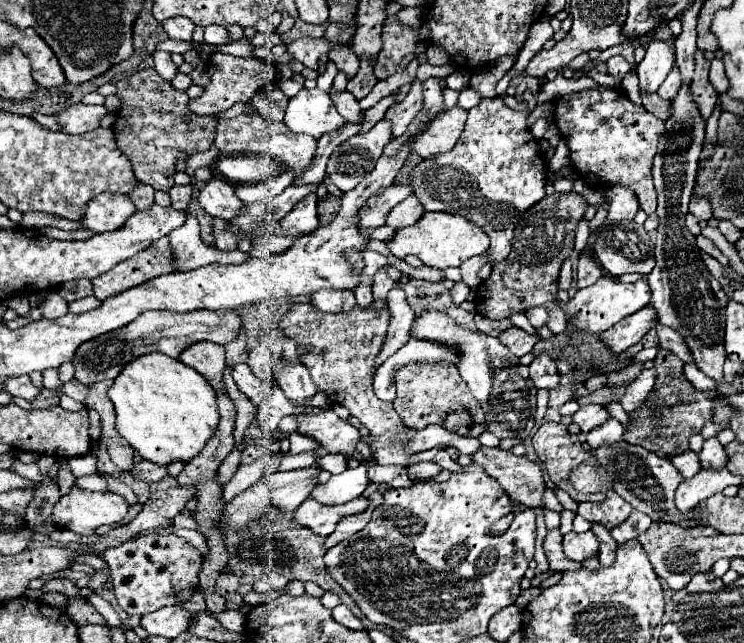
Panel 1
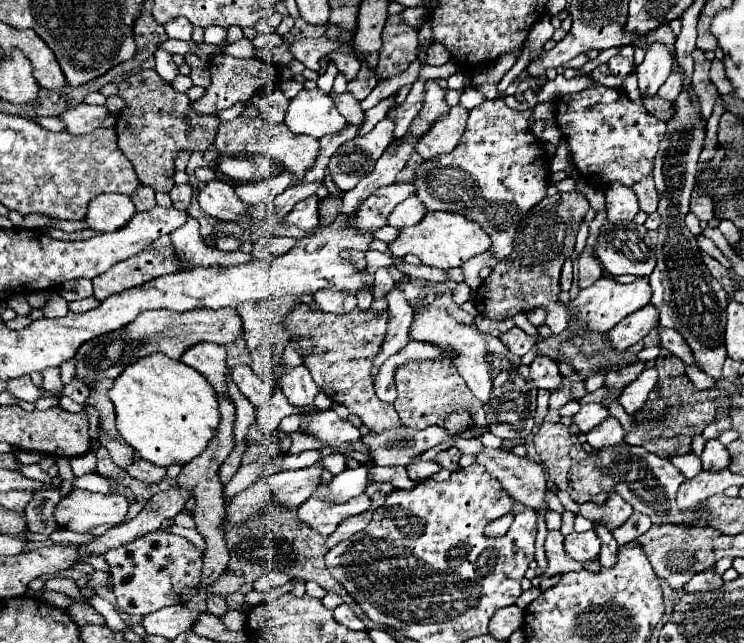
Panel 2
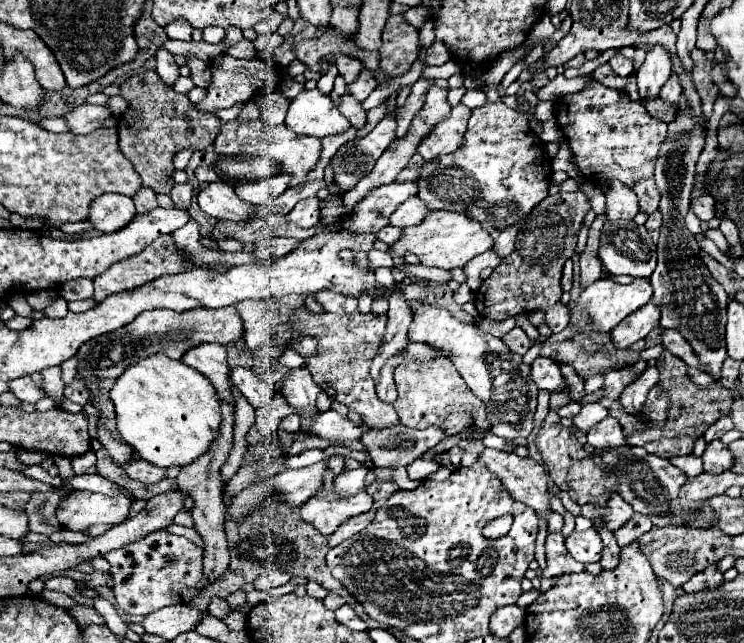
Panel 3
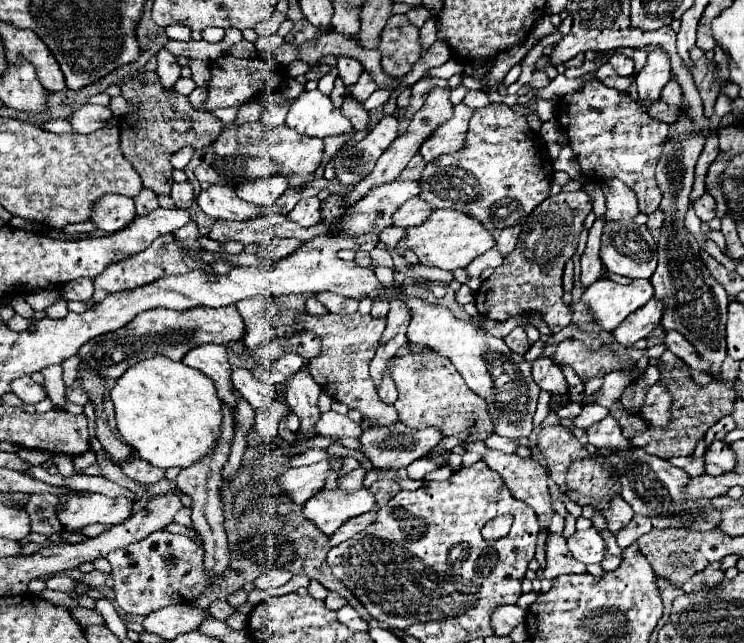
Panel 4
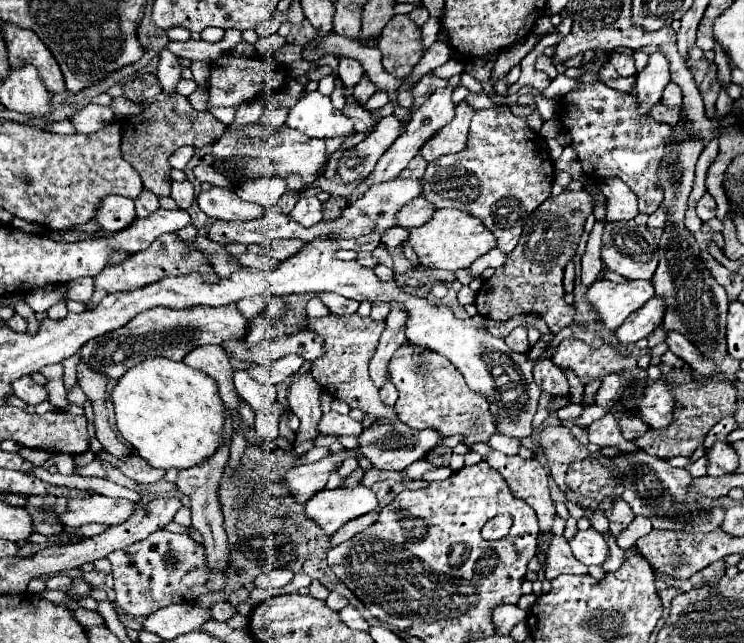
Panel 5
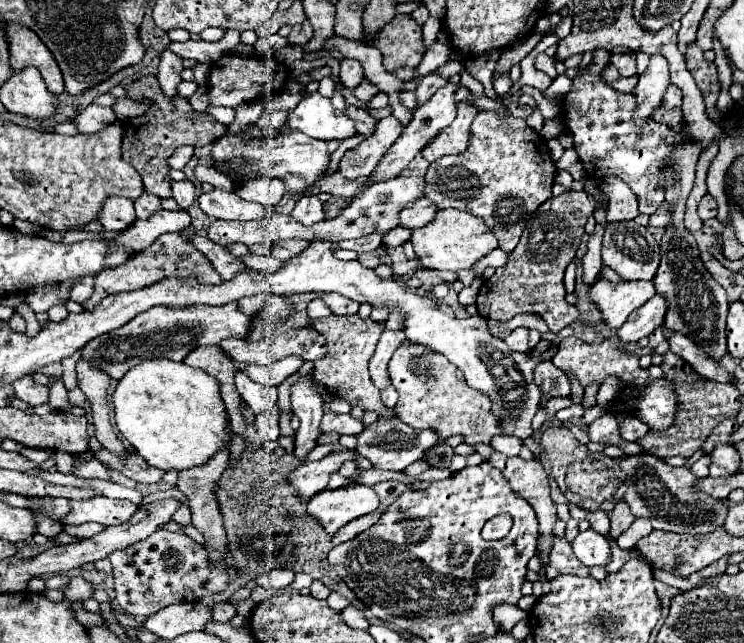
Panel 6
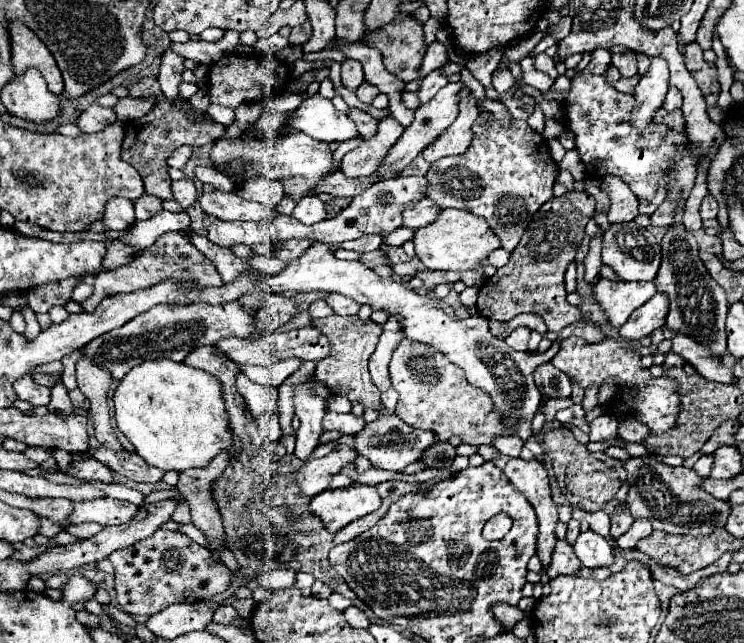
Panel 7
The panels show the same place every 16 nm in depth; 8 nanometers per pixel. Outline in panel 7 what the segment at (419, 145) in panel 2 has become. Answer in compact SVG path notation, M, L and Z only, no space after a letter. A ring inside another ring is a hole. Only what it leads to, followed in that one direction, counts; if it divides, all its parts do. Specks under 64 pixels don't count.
M470 96L462 98L458 118L444 130L444 136L438 136L438 140L434 140L428 148L424 148L422 156L428 162L436 162L444 156L466 152L466 148L470 146L470 140L472 140L470 126L474 122L474 118L478 116L478 112L480 110L478 110L476 102Z

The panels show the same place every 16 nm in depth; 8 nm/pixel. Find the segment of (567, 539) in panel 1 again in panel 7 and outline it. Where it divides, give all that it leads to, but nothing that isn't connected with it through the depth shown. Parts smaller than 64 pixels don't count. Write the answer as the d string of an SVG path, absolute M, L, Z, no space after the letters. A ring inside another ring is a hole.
M594 530L580 532L572 548L574 548L574 554L578 556L578 560L588 568L608 566L612 562L612 548L610 548L608 540L598 536Z

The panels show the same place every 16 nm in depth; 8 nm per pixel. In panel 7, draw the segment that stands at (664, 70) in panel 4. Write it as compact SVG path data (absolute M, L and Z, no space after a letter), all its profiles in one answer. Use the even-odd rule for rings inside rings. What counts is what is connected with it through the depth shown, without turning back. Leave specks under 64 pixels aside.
M656 56L656 60L650 60L648 72L640 76L640 82L634 92L636 106L632 112L632 122L636 128L644 128L652 122L656 108L660 108L664 102L666 90L668 90L668 64L664 64L664 60Z

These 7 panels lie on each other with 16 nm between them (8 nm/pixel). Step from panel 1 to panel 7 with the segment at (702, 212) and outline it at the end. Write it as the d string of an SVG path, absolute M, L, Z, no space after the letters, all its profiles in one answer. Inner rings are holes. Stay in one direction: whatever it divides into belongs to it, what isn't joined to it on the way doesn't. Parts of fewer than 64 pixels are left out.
M706 194L706 198L700 204L700 216L702 220L708 220L708 218L716 218L716 214L718 214L718 204L710 194Z

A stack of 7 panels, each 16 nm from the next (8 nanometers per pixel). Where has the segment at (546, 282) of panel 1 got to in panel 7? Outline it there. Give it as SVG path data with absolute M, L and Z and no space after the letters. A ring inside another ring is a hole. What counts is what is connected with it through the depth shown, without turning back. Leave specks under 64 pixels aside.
M566 192L562 196L556 196L548 202L544 202L538 208L536 216L528 222L528 228L524 230L524 236L522 236L520 244L512 252L510 262L506 266L498 268L496 274L480 286L480 294L478 294L478 302L476 302L478 314L488 318L488 320L506 322L506 320L512 320L516 314L534 312L534 314L540 314L544 318L550 332L560 332L562 328L574 324L582 314L576 306L566 302L564 272L576 256L576 250L578 250L578 246L582 242L582 236L584 236L584 226L586 226L588 218L594 214L594 210L596 210L596 200L586 192Z

